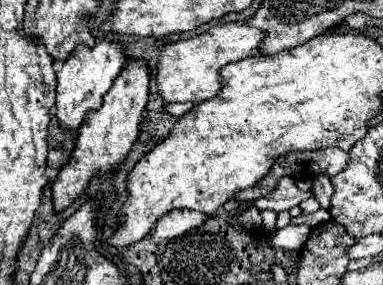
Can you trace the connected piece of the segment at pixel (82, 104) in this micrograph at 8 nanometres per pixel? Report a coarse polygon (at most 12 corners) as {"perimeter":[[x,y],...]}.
{"perimeter":[[79,45],[57,71],[57,119],[77,131],[125,63],[123,47]]}

